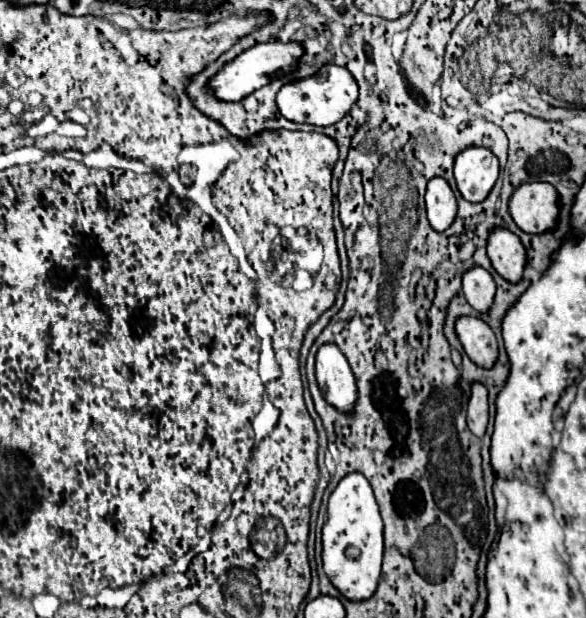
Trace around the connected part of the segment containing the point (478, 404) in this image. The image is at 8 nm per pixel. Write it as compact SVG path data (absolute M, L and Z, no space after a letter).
M473 382L471 384L471 398L469 398L469 430L481 438L485 434L487 420L489 420L487 388L479 382Z

